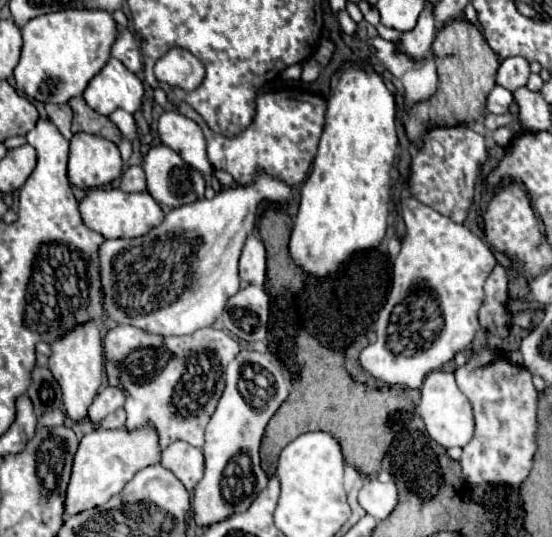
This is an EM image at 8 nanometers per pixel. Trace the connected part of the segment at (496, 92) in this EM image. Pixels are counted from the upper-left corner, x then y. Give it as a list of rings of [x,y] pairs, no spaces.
[[[495,85],[495,89],[487,97],[487,111],[491,113],[507,113],[509,105],[513,103],[513,93],[505,87]]]

